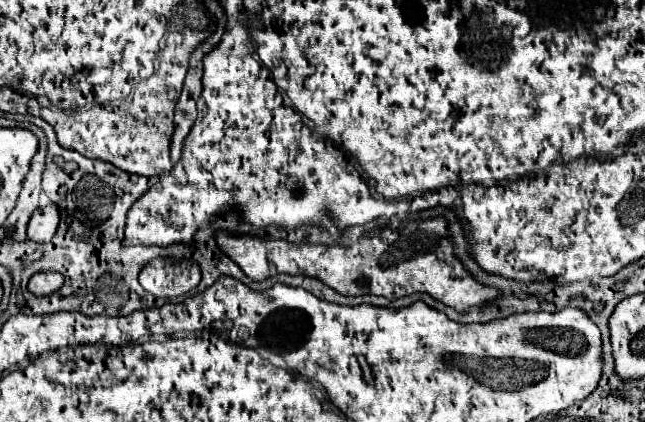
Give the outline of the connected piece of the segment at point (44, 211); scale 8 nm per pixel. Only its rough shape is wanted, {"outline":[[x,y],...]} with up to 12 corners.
{"outline":[[51,202],[33,212],[27,236],[49,242],[59,224]]}

